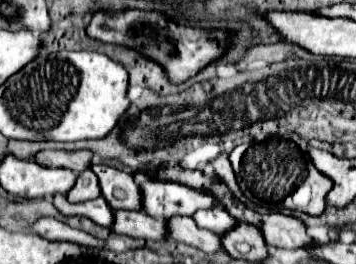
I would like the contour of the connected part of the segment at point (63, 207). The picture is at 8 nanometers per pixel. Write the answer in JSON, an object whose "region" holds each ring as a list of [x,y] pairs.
{"region":[[[55,194],[53,204],[63,216],[85,216],[105,228],[109,228],[109,224],[113,224],[113,210],[109,208],[109,204],[105,204],[103,196],[99,196],[97,200],[81,202],[81,204],[69,204],[69,200],[63,194]]]}

